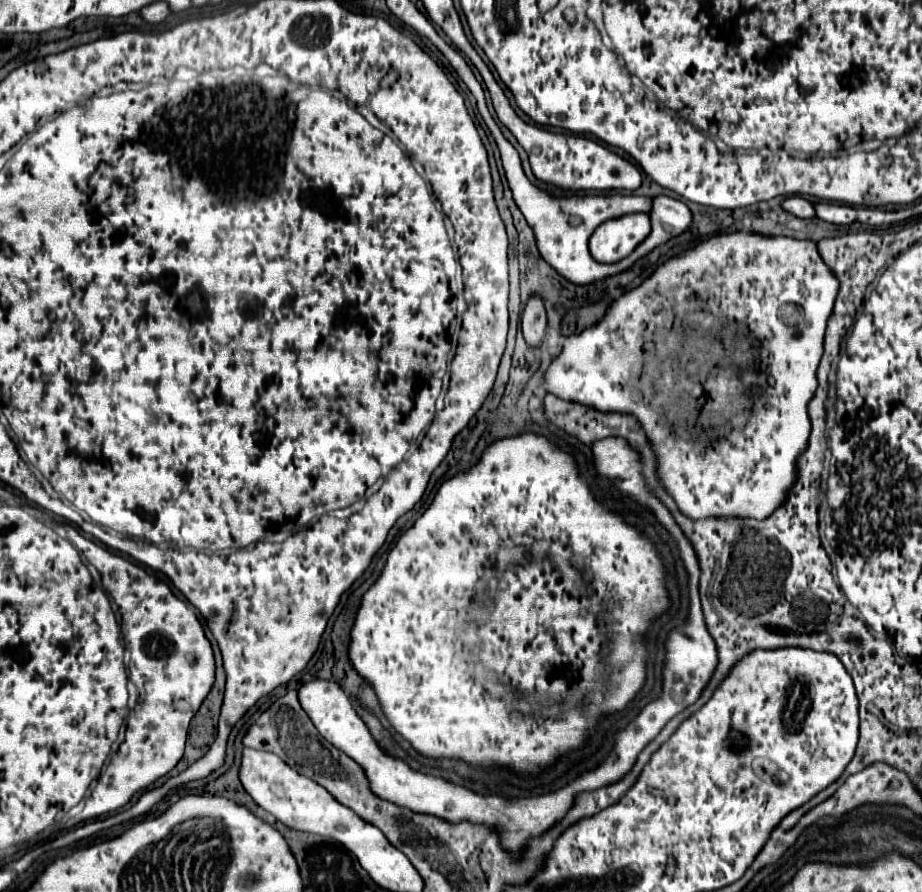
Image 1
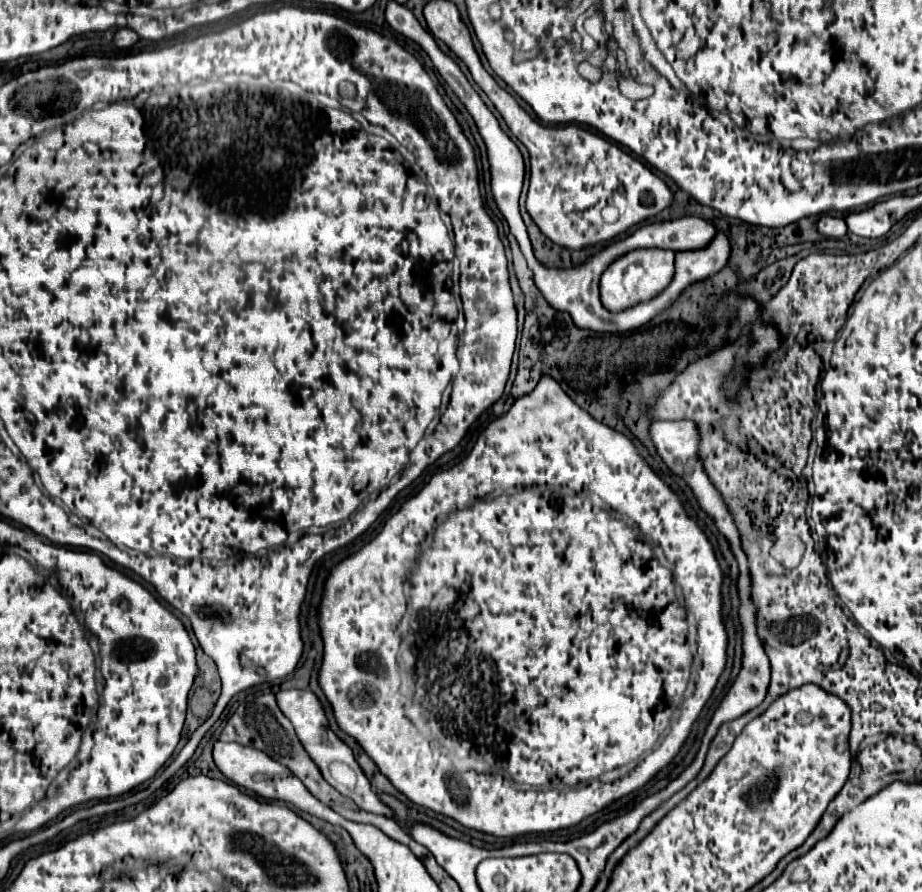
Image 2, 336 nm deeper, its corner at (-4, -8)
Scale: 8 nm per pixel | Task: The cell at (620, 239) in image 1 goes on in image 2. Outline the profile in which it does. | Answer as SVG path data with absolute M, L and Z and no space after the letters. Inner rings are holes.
M658 248L632 250L630 254L620 256L602 274L602 280L600 280L602 304L610 312L618 312L618 310L636 306L638 302L648 302L650 298L654 298L654 294L662 292L670 284L670 278L674 278L674 252L672 250L658 250Z

